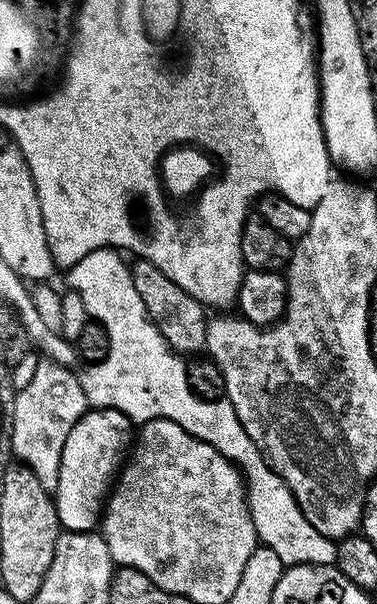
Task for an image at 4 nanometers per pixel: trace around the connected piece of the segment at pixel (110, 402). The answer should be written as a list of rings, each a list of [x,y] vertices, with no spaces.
[[[113,248],[95,250],[86,258],[80,258],[67,270],[67,286],[82,297],[82,302],[91,320],[97,321],[105,329],[109,337],[108,353],[103,361],[85,366],[80,371],[78,378],[84,391],[89,408],[100,410],[102,408],[114,408],[122,412],[136,425],[143,425],[154,419],[170,419],[175,424],[181,425],[182,429],[199,440],[206,441],[220,454],[235,463],[245,478],[246,494],[248,496],[248,508],[251,511],[251,519],[254,521],[255,531],[259,542],[277,553],[286,567],[289,566],[333,566],[337,559],[336,543],[318,533],[314,525],[305,519],[296,498],[290,493],[289,487],[265,461],[264,455],[258,449],[250,435],[242,427],[234,407],[227,398],[207,402],[197,397],[189,389],[189,381],[186,379],[187,362],[172,350],[158,329],[150,321],[146,313],[146,305],[134,286],[131,266],[119,256]]]

